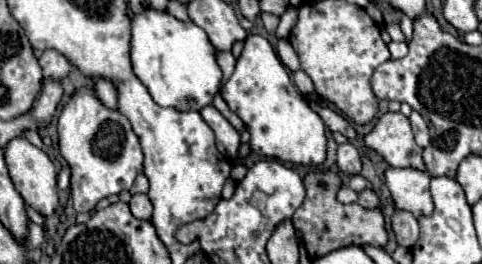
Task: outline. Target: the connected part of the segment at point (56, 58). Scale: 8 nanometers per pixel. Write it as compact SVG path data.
M44 50L38 62L44 70L44 80L62 80L72 70L70 60L62 56L58 50Z

